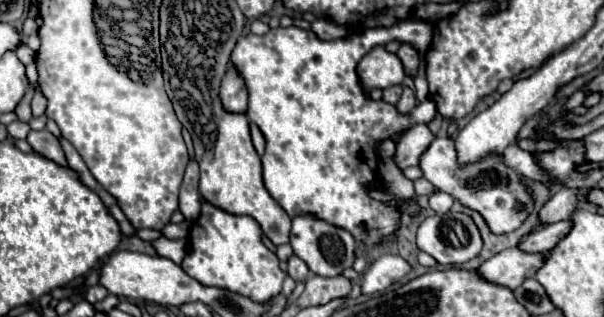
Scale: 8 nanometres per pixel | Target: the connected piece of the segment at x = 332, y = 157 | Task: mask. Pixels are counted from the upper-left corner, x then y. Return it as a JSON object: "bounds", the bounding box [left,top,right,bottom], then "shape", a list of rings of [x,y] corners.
{"bounds":[231,20,437,246],"shape":[[[403,20],[401,24],[389,28],[369,28],[363,34],[353,34],[351,40],[341,38],[327,42],[317,38],[313,30],[303,30],[297,26],[279,26],[269,30],[265,36],[247,34],[237,40],[231,54],[231,66],[237,66],[237,70],[241,70],[241,78],[245,78],[249,92],[247,118],[259,126],[267,140],[265,154],[261,156],[263,182],[267,192],[291,218],[297,214],[317,214],[317,218],[323,222],[349,230],[353,238],[365,246],[395,242],[397,230],[401,226],[401,212],[369,196],[371,190],[379,188],[377,150],[383,140],[397,142],[411,126],[429,124],[433,120],[433,110],[437,114],[437,106],[433,108],[433,102],[425,100],[419,102],[409,114],[397,114],[397,108],[393,104],[371,100],[357,78],[357,62],[373,46],[387,44],[391,40],[411,42],[423,54],[429,50],[431,34],[433,28],[427,22]]]}

